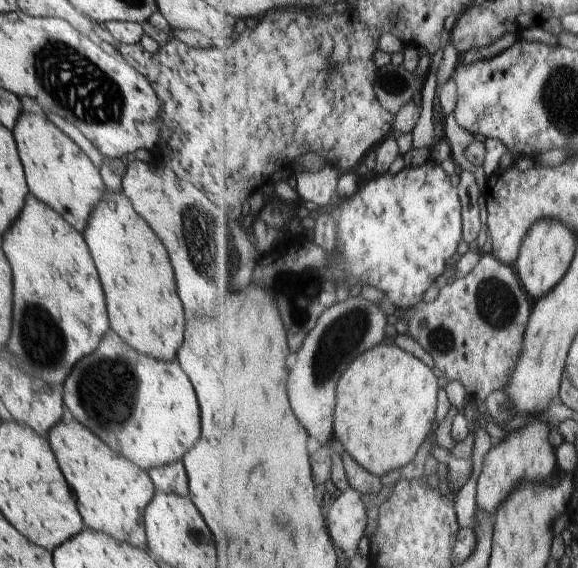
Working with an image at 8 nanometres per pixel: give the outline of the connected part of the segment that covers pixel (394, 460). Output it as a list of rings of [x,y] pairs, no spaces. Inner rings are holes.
[[[397,343],[363,353],[339,385],[337,437],[375,475],[384,476],[415,461],[437,427],[441,377],[423,359]]]

